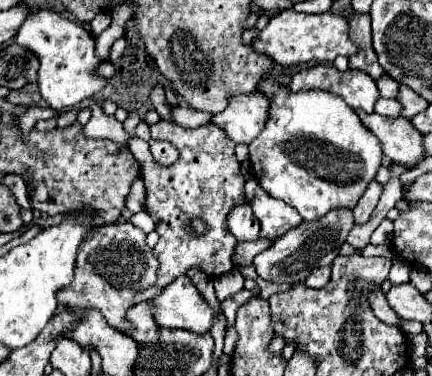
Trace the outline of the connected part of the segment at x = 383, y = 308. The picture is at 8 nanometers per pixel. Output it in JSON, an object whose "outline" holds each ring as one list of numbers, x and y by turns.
{"outline":[[379,286,371,288,371,296,369,296,369,300,371,300,371,308,373,308,375,316,377,316,381,322,391,324,391,326,397,326,399,316,391,310,391,306,387,304,387,300,385,300,385,296,383,296,383,292,381,292]]}

